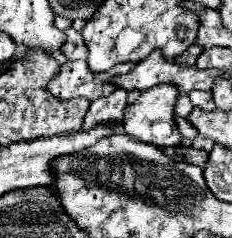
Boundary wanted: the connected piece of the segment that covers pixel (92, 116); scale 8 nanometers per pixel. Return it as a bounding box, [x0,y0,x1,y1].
[83,89,127,131]

